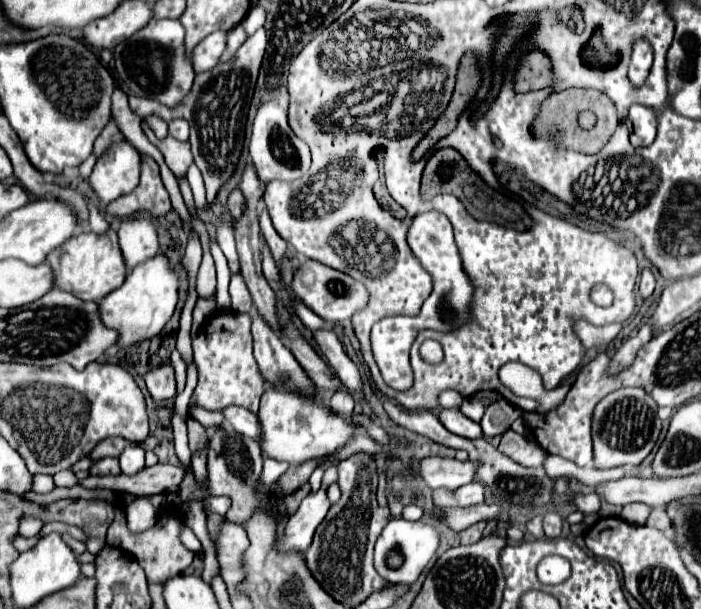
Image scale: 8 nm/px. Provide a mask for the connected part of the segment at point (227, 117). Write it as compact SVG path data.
M259 29L255 35L245 39L245 43L239 47L239 51L229 61L229 65L217 65L207 73L199 73L193 81L189 95L185 95L185 99L173 109L145 97L137 97L137 95L129 97L129 105L139 117L147 117L147 115L181 117L191 125L189 141L191 141L195 165L199 167L205 179L209 203L215 203L219 189L237 171L237 161L243 149L243 139L245 139L247 111L251 105L257 73L261 67L261 59L265 55L265 47L267 47L267 35L265 35L265 29Z

